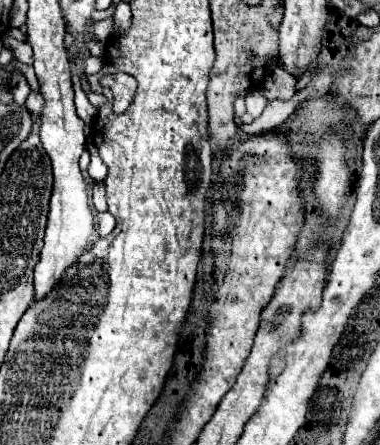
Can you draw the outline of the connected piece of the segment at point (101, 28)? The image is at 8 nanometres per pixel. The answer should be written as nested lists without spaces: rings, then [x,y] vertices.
[[[113,18],[97,21],[92,24],[92,33],[101,42],[107,42],[113,34]]]

